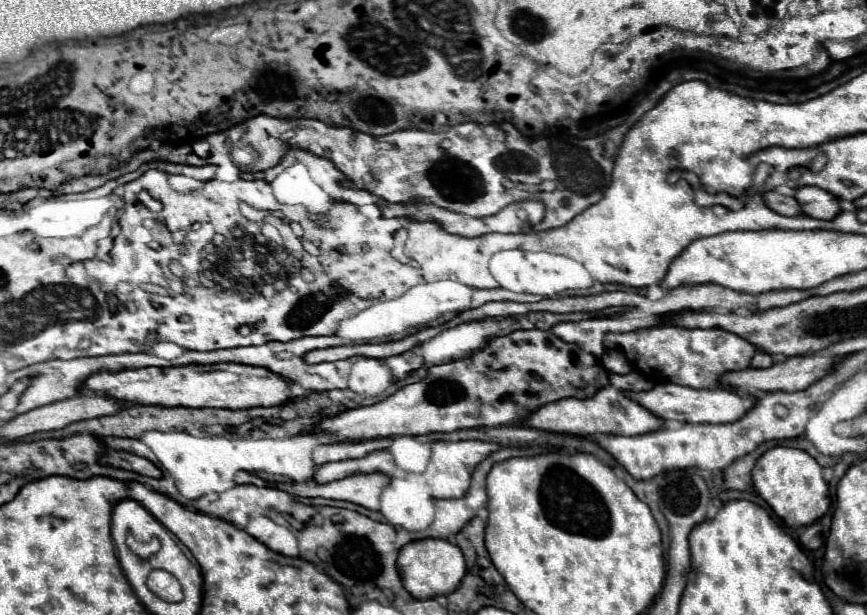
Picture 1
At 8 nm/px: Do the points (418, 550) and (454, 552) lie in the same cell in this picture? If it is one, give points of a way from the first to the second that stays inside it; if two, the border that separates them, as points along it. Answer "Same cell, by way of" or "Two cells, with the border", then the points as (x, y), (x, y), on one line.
Same cell, by way of (433, 556)

